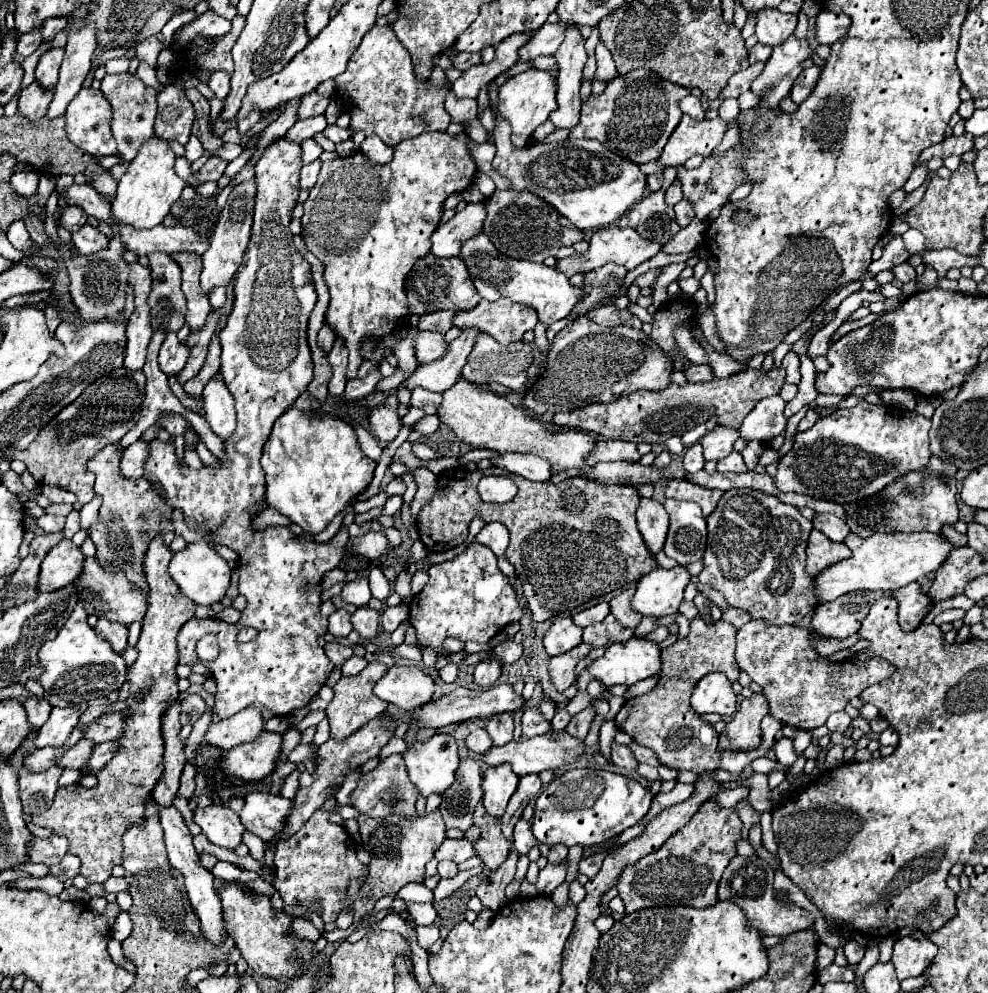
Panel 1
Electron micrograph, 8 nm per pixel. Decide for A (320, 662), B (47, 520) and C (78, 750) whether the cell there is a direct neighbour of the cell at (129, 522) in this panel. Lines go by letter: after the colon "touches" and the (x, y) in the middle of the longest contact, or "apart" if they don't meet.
A: touches (167, 502)
B: apart
C: apart

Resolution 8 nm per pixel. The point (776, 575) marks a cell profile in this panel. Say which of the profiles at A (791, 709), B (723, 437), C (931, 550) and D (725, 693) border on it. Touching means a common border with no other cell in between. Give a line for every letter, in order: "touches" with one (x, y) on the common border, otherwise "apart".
A: touches (774, 625)
B: apart
C: touches (815, 591)
D: apart

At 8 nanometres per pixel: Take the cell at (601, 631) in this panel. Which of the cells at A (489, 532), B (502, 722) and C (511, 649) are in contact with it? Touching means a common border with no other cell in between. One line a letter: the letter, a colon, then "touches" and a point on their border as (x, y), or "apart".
A: apart
B: apart
C: apart

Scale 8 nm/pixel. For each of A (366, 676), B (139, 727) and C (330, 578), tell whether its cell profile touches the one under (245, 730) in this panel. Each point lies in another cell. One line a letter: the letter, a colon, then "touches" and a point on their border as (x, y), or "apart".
A: apart
B: apart
C: apart

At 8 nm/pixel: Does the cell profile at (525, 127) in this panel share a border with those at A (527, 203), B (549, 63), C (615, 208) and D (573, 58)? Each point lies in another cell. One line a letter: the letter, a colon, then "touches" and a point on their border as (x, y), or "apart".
A: apart
B: touches (547, 71)
C: touches (511, 133)
D: touches (555, 100)

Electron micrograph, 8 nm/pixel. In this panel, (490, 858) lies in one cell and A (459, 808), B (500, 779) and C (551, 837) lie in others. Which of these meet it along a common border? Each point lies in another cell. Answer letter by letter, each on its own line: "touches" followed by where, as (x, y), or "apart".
A: touches (473, 812)
B: touches (487, 811)
C: apart

